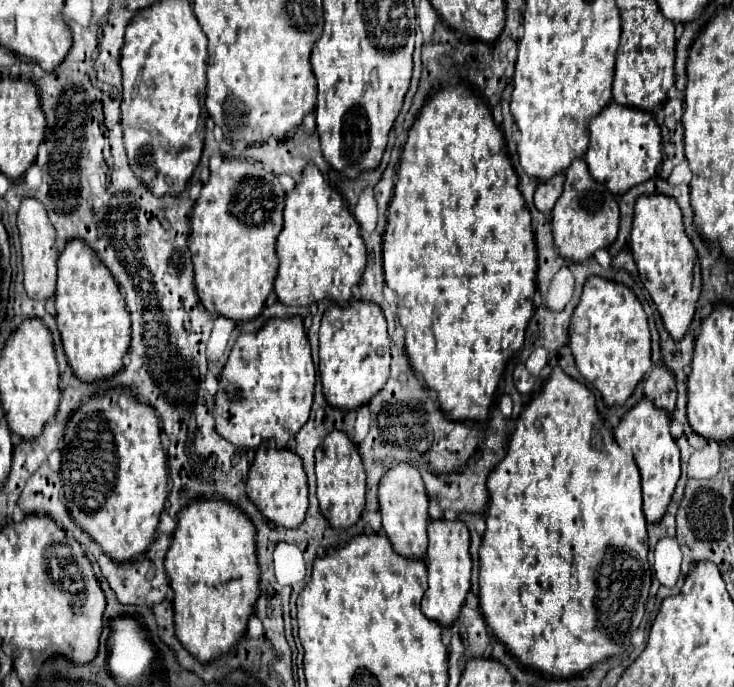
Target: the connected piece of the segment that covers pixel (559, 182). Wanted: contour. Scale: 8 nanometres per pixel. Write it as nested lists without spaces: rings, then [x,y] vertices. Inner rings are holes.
[[[557,174],[551,180],[543,182],[537,192],[535,192],[535,208],[543,214],[549,214],[551,208],[555,206],[555,200],[561,196],[563,192],[563,184],[565,184],[565,176]]]

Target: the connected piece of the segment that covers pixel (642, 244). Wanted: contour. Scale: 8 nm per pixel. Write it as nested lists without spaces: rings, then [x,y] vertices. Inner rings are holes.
[[[657,194],[637,200],[629,248],[635,258],[639,278],[657,306],[665,330],[673,336],[673,340],[681,340],[697,308],[697,298],[701,292],[701,272],[697,252],[683,228],[683,214],[673,198]]]

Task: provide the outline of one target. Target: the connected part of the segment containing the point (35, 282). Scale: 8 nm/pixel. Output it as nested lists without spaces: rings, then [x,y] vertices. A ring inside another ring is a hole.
[[[25,198],[21,202],[19,214],[17,214],[17,226],[21,236],[21,250],[23,250],[23,272],[25,272],[25,292],[33,300],[49,300],[55,296],[55,284],[57,284],[57,258],[59,250],[55,246],[55,228],[49,222],[49,216],[39,204],[39,200]]]

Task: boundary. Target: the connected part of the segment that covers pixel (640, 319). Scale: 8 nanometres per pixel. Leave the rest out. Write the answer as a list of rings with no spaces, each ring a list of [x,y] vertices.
[[[591,276],[569,324],[569,348],[581,376],[591,382],[607,406],[623,406],[651,368],[647,314],[635,294],[617,282]]]

